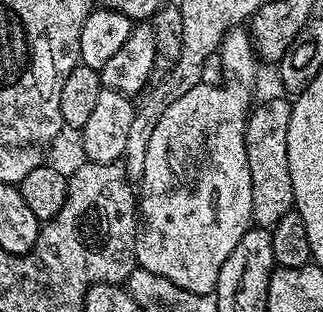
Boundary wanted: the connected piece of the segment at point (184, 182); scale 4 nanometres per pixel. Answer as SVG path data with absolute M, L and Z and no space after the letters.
M247 28L229 29L218 50L219 61L221 67L224 68L224 85L201 83L194 86L190 91L186 91L186 95L182 95L182 99L178 99L170 107L166 107L162 119L158 119L158 127L154 127L154 135L150 135L150 147L146 147L146 171L138 185L138 213L142 218L142 232L136 239L137 266L154 275L162 275L166 279L170 279L170 283L178 283L178 287L182 287L186 291L207 294L211 294L215 290L218 283L218 271L222 267L222 263L226 263L226 259L230 259L230 251L234 251L234 247L238 247L238 239L242 239L245 229L253 224L252 184L250 183L250 167L246 159L246 139L244 136L248 126L248 115L254 105L252 88L256 85L258 58Z

